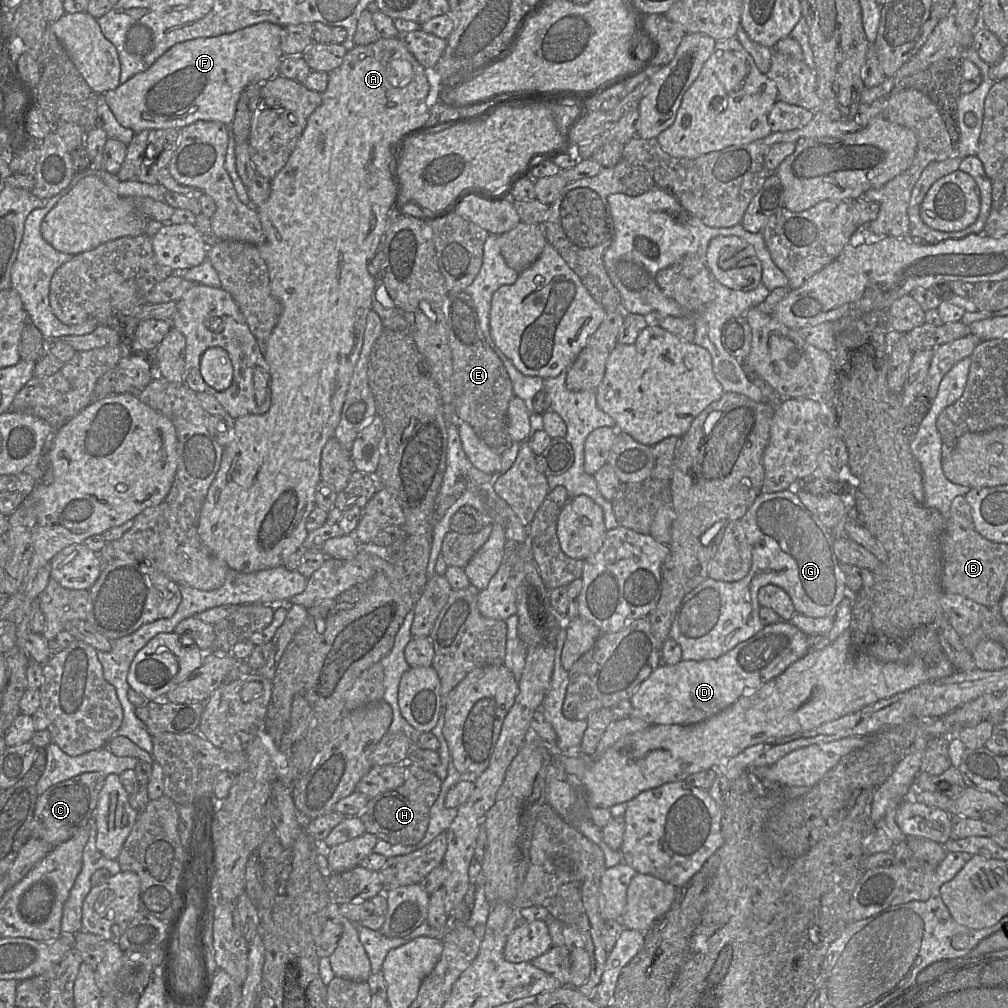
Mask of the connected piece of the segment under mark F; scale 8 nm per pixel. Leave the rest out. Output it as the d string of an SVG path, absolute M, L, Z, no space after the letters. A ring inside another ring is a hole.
M260 22L232 33L179 42L169 48L147 70L135 74L116 89L105 92L105 101L116 120L135 133L146 129L181 129L200 120L217 121L230 126L242 91L251 84L264 83L279 74L283 59L280 48L283 36L284 27Z

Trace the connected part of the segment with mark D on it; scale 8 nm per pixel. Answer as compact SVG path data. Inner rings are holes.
M781 620L765 625L756 635L739 643L719 658L701 661L682 660L674 665L662 663L639 685L630 698L630 716L644 720L649 726L668 724L685 726L703 722L731 706L741 696L776 678L808 651L825 642L829 642L828 639L812 638L800 631L790 621Z

